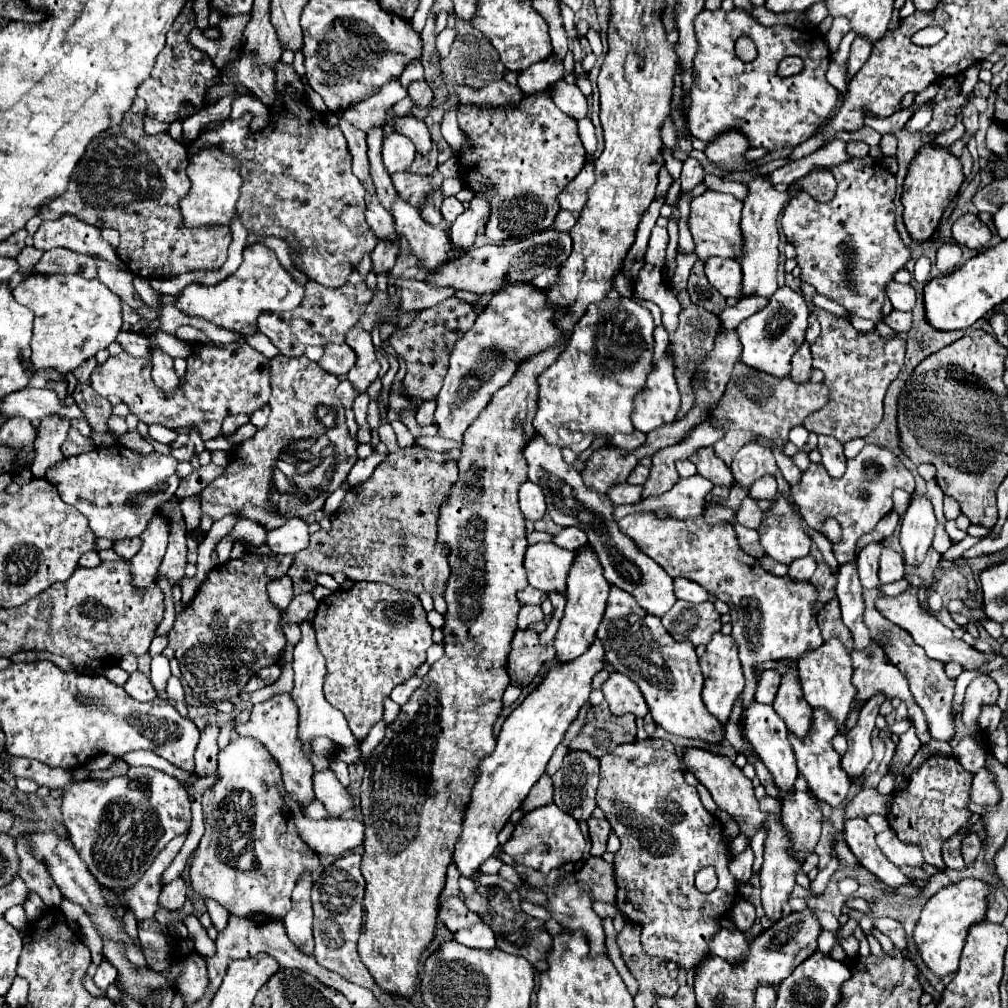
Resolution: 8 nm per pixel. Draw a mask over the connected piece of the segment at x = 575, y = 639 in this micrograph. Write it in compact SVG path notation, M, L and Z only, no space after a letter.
M588 547L582 549L578 553L578 559L574 559L574 567L570 567L568 589L566 589L566 611L564 617L560 619L560 627L554 637L554 649L562 663L576 659L582 655L582 651L590 649L592 641L596 639L598 625L602 623L604 617L608 591L610 591L610 583L602 575L602 565L598 557Z

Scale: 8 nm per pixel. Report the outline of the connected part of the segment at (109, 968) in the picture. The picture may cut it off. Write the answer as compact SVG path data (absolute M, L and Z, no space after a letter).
M104 961L104 963L100 963L100 965L98 965L98 969L96 969L94 983L96 983L100 989L104 989L104 991L106 991L106 987L108 987L110 983L114 983L114 981L116 981L116 977L118 977L118 969L116 969L112 963Z

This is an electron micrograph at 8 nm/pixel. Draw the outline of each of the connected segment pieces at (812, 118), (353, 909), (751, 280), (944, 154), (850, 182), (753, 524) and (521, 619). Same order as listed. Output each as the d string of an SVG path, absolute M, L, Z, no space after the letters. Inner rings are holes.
M704 9L696 15L694 27L696 27L698 51L696 51L694 67L692 67L694 85L690 89L688 127L696 139L712 143L718 135L726 131L740 131L748 139L750 147L764 147L768 151L794 149L802 141L810 139L834 111L838 103L838 91L826 81L830 53L826 51L826 41L822 39L818 31L798 31L798 29L784 27L784 25L762 27L752 17L748 17L748 13L744 13L742 9L734 9L730 13L724 13L722 9L718 11ZM740 35L748 35L756 43L758 57L752 63L744 63L734 53L734 43ZM788 55L802 57L804 69L798 75L780 77L778 63Z
M348 853L334 861L322 871L318 881L312 887L312 907L314 907L314 957L316 961L342 975L350 983L356 983L364 989L374 989L376 981L370 971L360 963L356 951L356 941L362 929L362 901L364 901L364 877L360 871L360 853Z
M758 177L754 181L748 183L748 197L744 199L744 209L742 209L742 257L738 259L742 265L742 295L740 297L754 297L754 295L762 295L762 297L770 297L774 295L774 291L778 289L778 215L780 211L786 207L786 203L790 201L788 193L778 193L772 189L772 183L764 177Z
M934 143L920 147L920 151L916 153L916 157L912 159L908 167L906 181L904 181L904 193L902 193L904 223L914 241L924 241L934 235L944 209L958 195L964 179L966 177L962 171L962 161L948 147L940 147Z
M870 155L856 157L838 167L830 167L830 171L834 171L834 177L838 181L838 191L834 199L828 203L818 203L808 193L798 191L798 195L784 209L782 229L788 241L796 245L796 261L798 267L802 269L800 279L804 283L814 285L820 295L846 307L856 317L870 319L874 323L884 321L884 317L894 311L886 295L886 285L892 283L896 271L904 269L906 263L910 261L910 249L904 245L900 233L896 231L896 215L894 215L896 177L888 169L884 169L882 163L874 161Z
M746 497L740 505L740 509L736 511L736 521L744 527L750 529L758 529L760 521L762 521L762 509L756 505L756 501L752 497Z
M526 605L526 607L522 607L522 609L520 609L520 615L518 615L518 627L526 631L530 623L542 620L544 620L544 613L540 611L540 607L534 607L534 605Z

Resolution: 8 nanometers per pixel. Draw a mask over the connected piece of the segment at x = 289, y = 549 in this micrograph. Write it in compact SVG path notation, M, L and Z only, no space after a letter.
M292 517L282 527L268 531L266 543L272 549L272 553L294 555L308 545L308 537L310 537L310 525L300 517Z

